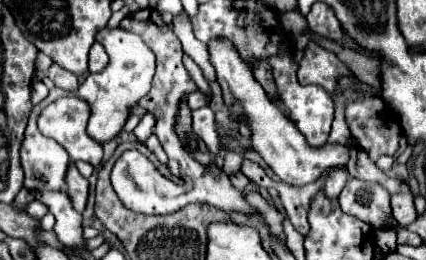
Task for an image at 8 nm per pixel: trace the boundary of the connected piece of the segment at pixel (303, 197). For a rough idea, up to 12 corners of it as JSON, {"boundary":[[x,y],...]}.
{"boundary":[[334,169],[306,187],[278,183],[286,217],[304,237],[310,229],[308,209]]}

